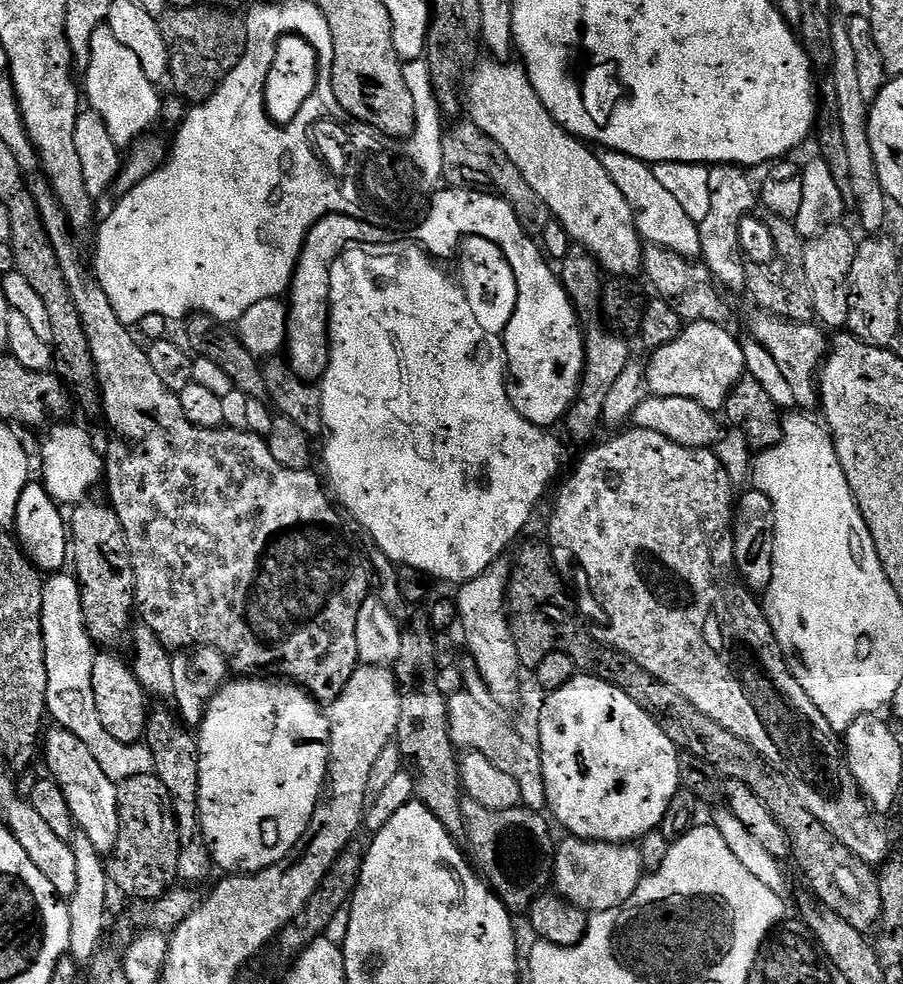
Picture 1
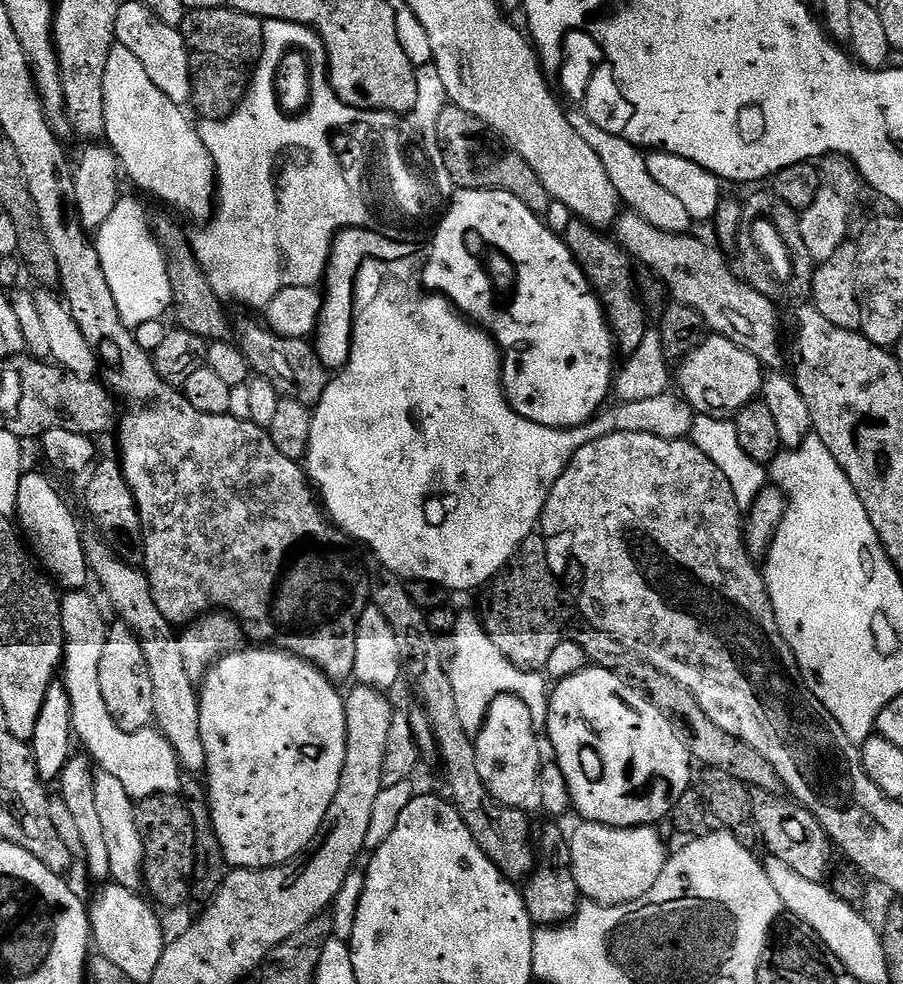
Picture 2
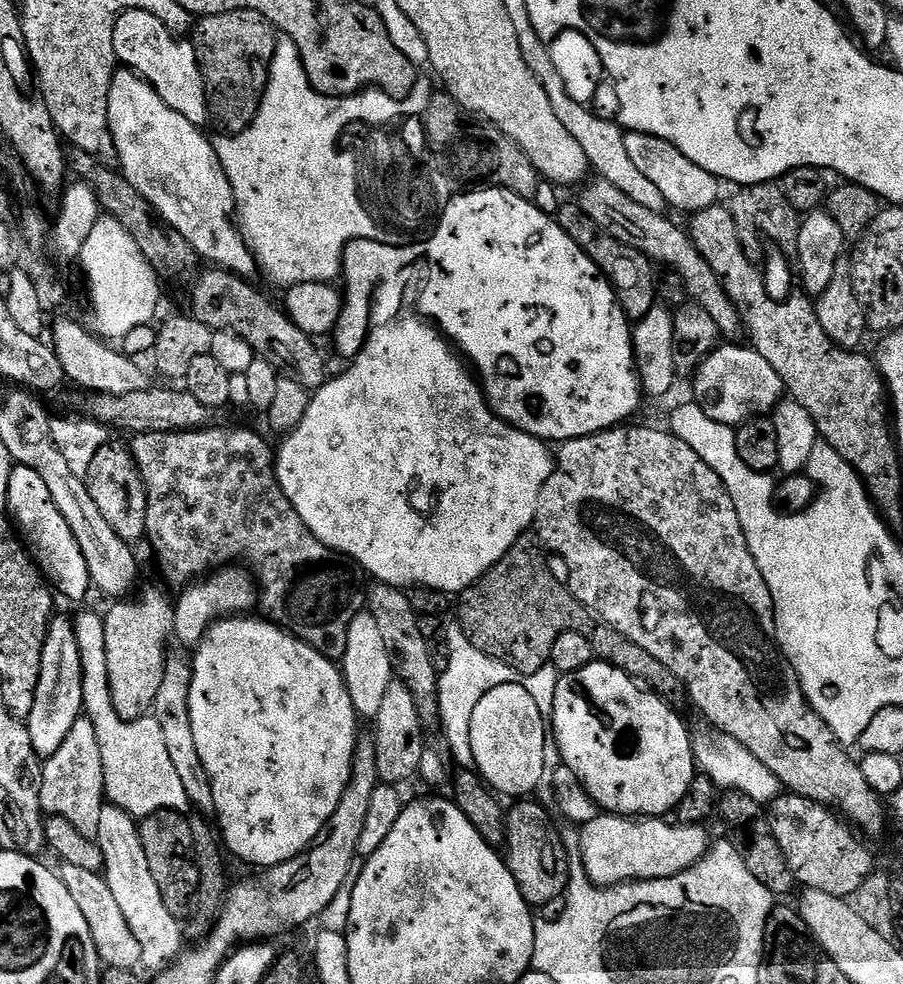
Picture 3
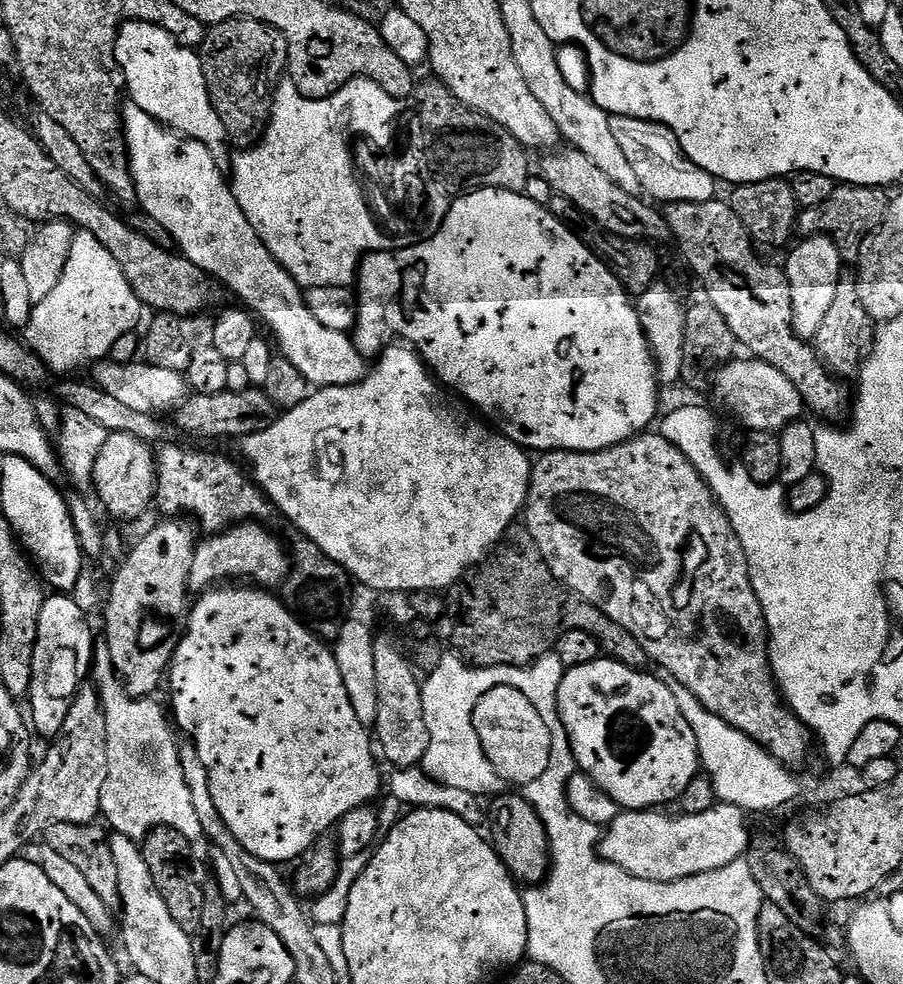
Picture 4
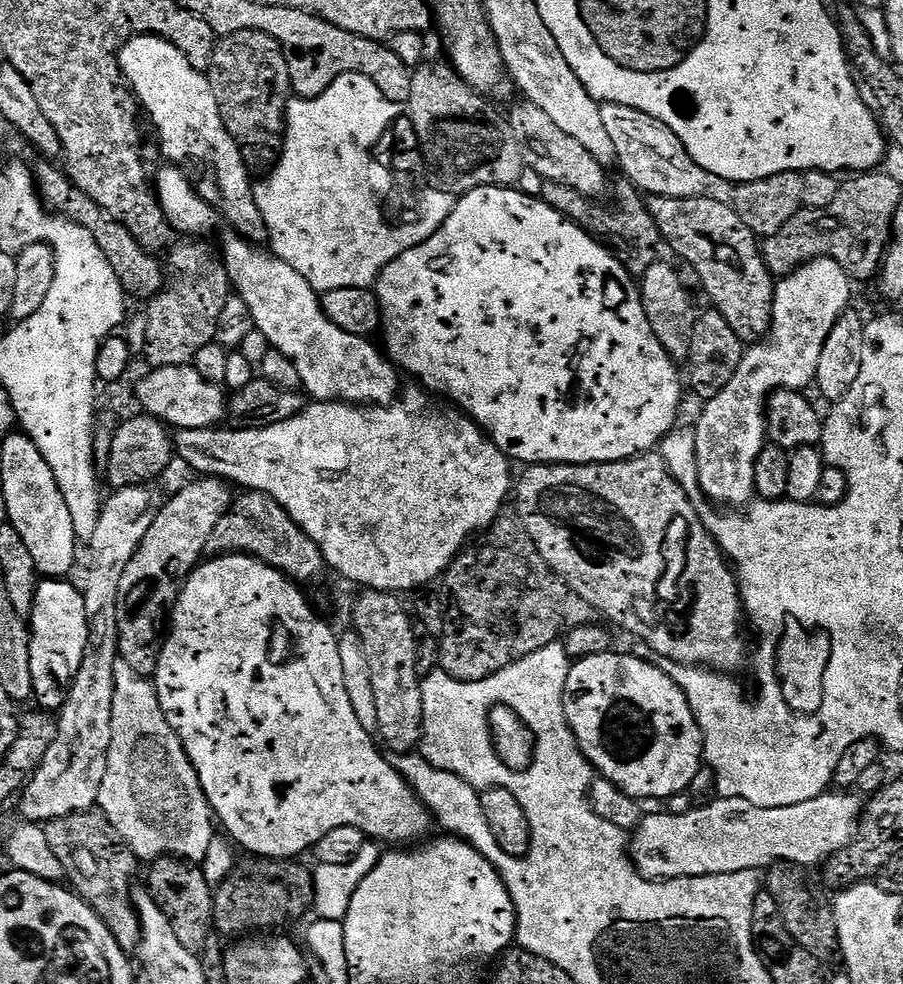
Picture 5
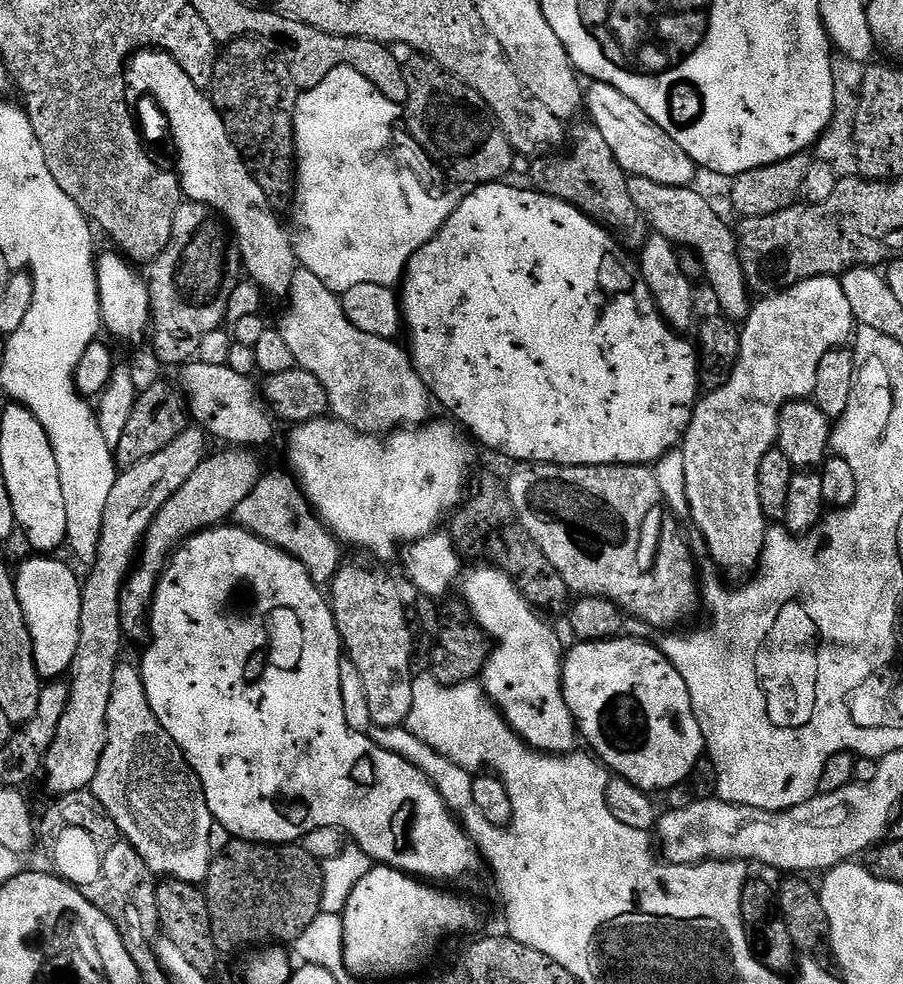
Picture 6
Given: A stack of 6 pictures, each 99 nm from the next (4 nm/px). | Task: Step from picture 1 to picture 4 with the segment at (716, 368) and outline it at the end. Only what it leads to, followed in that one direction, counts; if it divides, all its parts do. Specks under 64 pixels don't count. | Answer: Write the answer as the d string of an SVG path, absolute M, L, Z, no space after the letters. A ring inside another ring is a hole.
M733 358L716 373L714 377L714 388L716 384L716 396L729 408L730 411L736 412L736 416L745 424L745 429L757 432L758 430L766 430L767 432L775 432L780 434L788 424L799 421L805 415L806 409L804 399L798 394L798 390L794 386L794 382L790 382L790 378L786 378L786 374L782 374L782 370L774 370L774 366L770 366L764 360L755 358L747 358L748 360L740 360L741 358Z

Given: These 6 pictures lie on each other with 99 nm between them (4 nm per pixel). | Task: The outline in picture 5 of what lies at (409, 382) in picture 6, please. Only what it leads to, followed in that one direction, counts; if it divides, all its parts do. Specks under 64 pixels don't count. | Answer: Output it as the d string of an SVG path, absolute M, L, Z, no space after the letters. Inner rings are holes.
M228 234L224 244L222 243L228 283L234 289L235 295L240 296L242 302L246 302L246 306L250 306L255 331L266 334L269 345L275 351L286 354L290 362L294 362L294 370L298 370L300 379L299 387L309 397L312 395L311 399L316 402L349 402L357 406L368 406L373 402L395 401L401 391L401 373L396 365L377 345L376 349L368 341L367 335L355 336L330 322L330 318L324 313L321 297L316 289L310 286L310 282L298 270L294 270L294 266L290 266L285 260L279 260L265 249L264 253L260 248L263 247L245 240L242 236Z

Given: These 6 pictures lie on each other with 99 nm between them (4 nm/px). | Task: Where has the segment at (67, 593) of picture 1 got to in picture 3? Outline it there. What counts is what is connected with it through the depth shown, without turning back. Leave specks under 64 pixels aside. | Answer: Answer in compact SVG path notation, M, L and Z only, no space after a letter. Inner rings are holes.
M98 611L84 612L75 617L74 627L78 638L78 650L82 653L82 702L83 715L94 726L94 734L98 734L98 750L102 750L102 770L104 771L104 794L107 803L121 808L126 814L134 818L143 818L161 812L174 810L187 813L190 805L186 798L186 790L174 771L170 754L166 751L166 737L162 735L162 726L158 726L155 715L149 714L137 720L124 720L114 710L114 702L110 698L110 674L106 670L106 630L104 617Z

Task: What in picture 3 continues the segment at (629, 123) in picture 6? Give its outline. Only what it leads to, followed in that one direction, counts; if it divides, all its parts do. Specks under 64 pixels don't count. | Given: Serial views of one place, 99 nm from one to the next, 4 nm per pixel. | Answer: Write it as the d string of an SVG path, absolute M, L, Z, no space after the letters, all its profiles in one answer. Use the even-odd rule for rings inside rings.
M625 131L626 154L634 161L634 166L649 182L662 194L665 205L669 209L677 208L680 212L691 214L701 212L707 208L717 207L720 196L721 181L717 180L714 174L702 170L678 146L666 142L662 138L654 138L654 134L642 134L641 132Z

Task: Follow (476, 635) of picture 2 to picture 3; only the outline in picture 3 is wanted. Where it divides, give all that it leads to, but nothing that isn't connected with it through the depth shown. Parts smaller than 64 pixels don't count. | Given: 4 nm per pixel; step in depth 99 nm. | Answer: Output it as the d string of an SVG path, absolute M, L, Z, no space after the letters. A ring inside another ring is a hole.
M452 622L448 628L448 665L445 668L443 665L438 679L440 682L441 731L444 732L453 758L460 764L458 766L470 768L474 766L472 746L462 737L461 729L459 732L458 729L452 727L455 724L467 726L473 721L473 713L476 713L479 703L483 703L485 695L491 695L491 691L496 691L496 688L501 688L501 686L522 686L522 690L536 705L536 711L546 718L551 717L558 673L555 668L549 666L541 672L523 676L521 672L514 671L509 664L482 654L482 650L478 650L472 645L470 638L466 638L459 623Z

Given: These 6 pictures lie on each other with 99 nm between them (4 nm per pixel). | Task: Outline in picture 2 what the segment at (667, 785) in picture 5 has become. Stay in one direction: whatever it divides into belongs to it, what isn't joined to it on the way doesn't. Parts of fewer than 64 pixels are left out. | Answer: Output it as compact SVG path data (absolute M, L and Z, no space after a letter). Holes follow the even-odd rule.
M589 666L583 668L578 674L559 681L551 689L546 719L548 719L548 740L552 743L553 750L556 751L555 763L559 764L562 774L566 774L566 786L570 786L572 806L577 813L580 811L579 819L581 821L593 820L595 824L605 824L611 828L655 826L660 819L671 813L674 802L678 802L678 798L682 798L682 794L686 794L686 790L693 787L694 772L692 776L692 768L694 769L694 761L688 748L684 745L683 738L676 733L671 722L648 701L644 693L627 684L622 678L618 678L610 670Z

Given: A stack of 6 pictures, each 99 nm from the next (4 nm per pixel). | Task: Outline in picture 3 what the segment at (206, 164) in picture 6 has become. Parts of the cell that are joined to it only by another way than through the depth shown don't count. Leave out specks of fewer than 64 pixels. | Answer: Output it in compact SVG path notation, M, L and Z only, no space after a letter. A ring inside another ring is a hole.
M130 8L117 18L114 50L119 63L141 76L156 91L158 98L170 106L170 110L178 110L178 114L182 114L182 118L191 124L204 126L204 123L209 123L208 99L191 39L174 35L146 10Z

